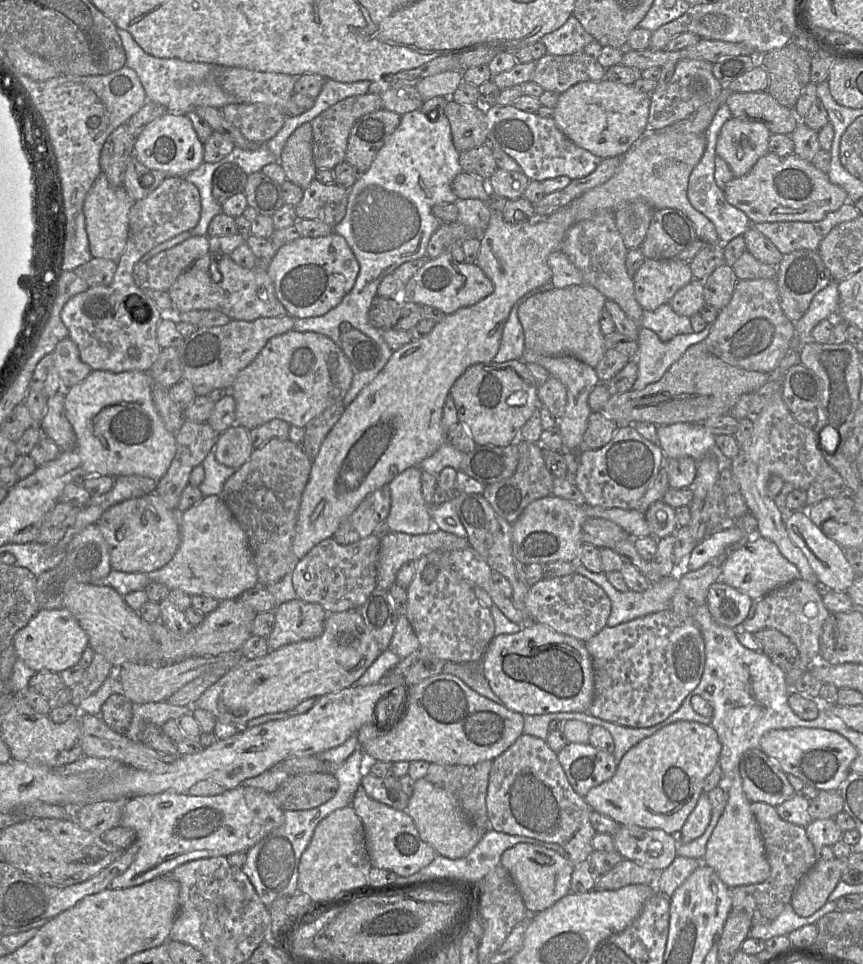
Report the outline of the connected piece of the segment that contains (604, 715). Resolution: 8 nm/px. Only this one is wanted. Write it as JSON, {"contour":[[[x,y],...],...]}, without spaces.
{"contour":[[[732,550],[723,553],[697,570],[679,569],[679,585],[667,610],[652,613],[614,627],[604,627],[585,642],[593,667],[594,693],[587,712],[594,717],[632,728],[654,726],[682,704],[685,697],[699,684],[705,664],[705,644],[694,622],[695,609],[707,601],[709,587],[721,580],[725,560]]]}

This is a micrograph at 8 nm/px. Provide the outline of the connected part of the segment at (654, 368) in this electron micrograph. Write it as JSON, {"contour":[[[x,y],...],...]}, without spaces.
{"contour":[[[707,324],[699,333],[680,334],[668,341],[661,341],[654,331],[640,327],[635,357],[638,376],[632,390],[641,390],[648,384],[659,381],[690,346],[705,340],[711,329],[712,324]]]}

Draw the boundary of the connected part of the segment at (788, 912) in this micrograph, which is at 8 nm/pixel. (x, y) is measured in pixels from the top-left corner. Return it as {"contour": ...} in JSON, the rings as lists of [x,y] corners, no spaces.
{"contour":[[[827,901],[819,910],[808,917],[798,916],[792,905],[787,904],[780,915],[772,922],[765,925],[752,926],[748,936],[751,938],[762,939],[764,941],[790,932],[808,924],[816,924],[825,914],[836,911],[836,901]]]}

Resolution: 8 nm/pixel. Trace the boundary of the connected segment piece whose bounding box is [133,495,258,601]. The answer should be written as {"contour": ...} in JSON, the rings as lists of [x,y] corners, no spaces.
{"contour":[[[206,496],[197,505],[180,513],[179,524],[181,541],[173,558],[158,570],[133,573],[148,573],[151,582],[182,590],[190,596],[212,596],[219,601],[239,598],[245,590],[258,584],[257,568],[246,533],[220,496]]]}

